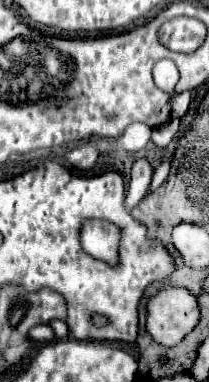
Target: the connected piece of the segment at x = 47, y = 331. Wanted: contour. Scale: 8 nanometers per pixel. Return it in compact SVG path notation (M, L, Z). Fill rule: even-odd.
M35 326L29 330L29 338L35 342L47 342L47 340L53 340L55 336L49 326Z

